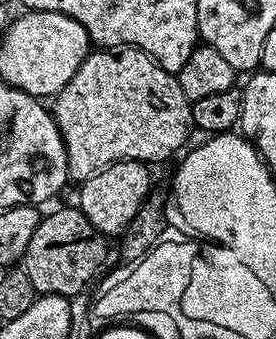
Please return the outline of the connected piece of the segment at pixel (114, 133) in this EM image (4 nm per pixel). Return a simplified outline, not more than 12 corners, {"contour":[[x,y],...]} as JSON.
{"contour":[[138,47],[93,49],[52,100],[69,178],[169,159],[191,104]]}

